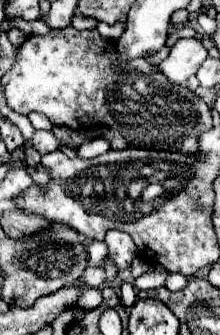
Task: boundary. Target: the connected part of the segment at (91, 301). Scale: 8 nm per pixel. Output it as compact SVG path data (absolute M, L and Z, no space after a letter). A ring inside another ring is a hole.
M82 288L76 306L84 308L84 310L90 310L90 308L100 306L100 302L102 302L102 294L100 294L98 288Z

